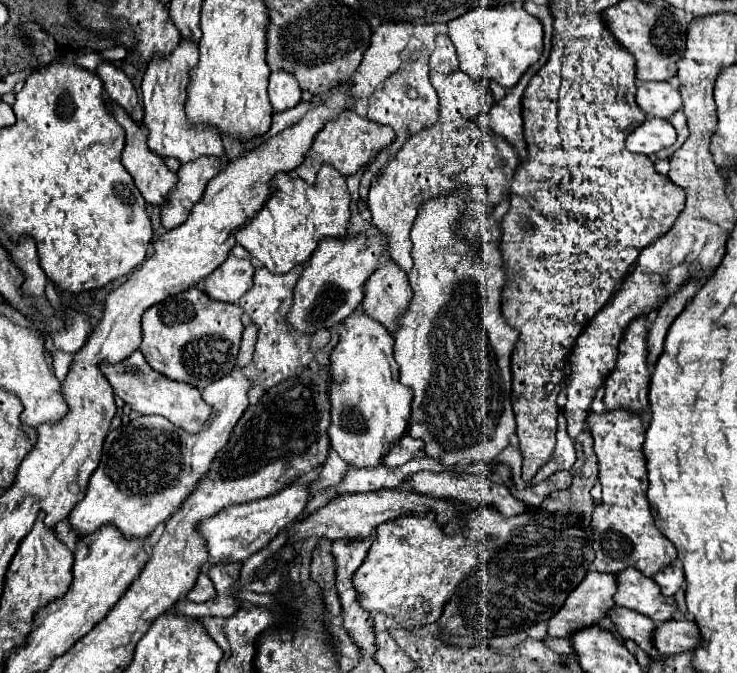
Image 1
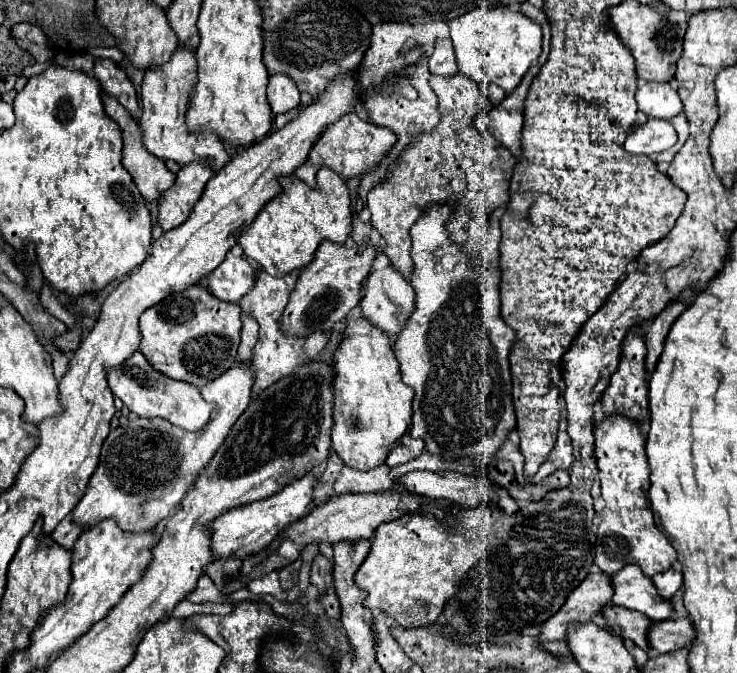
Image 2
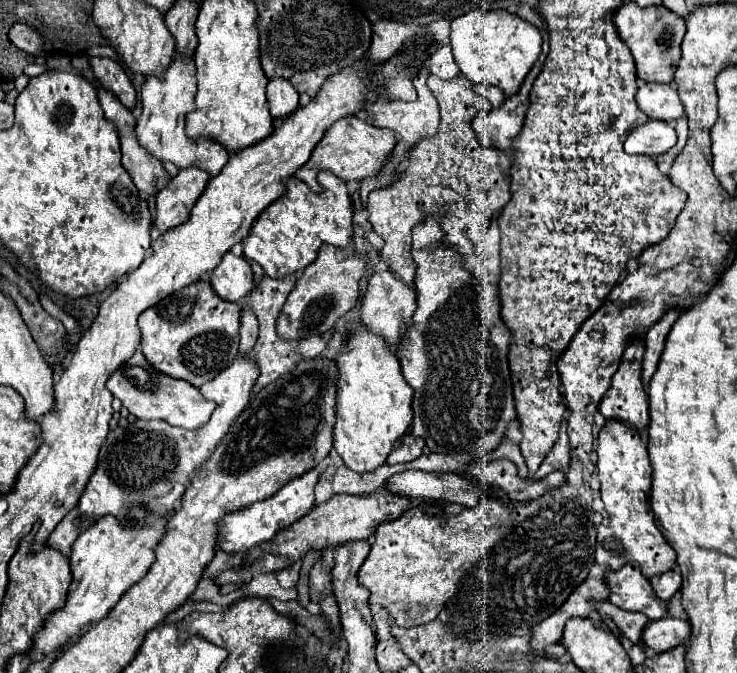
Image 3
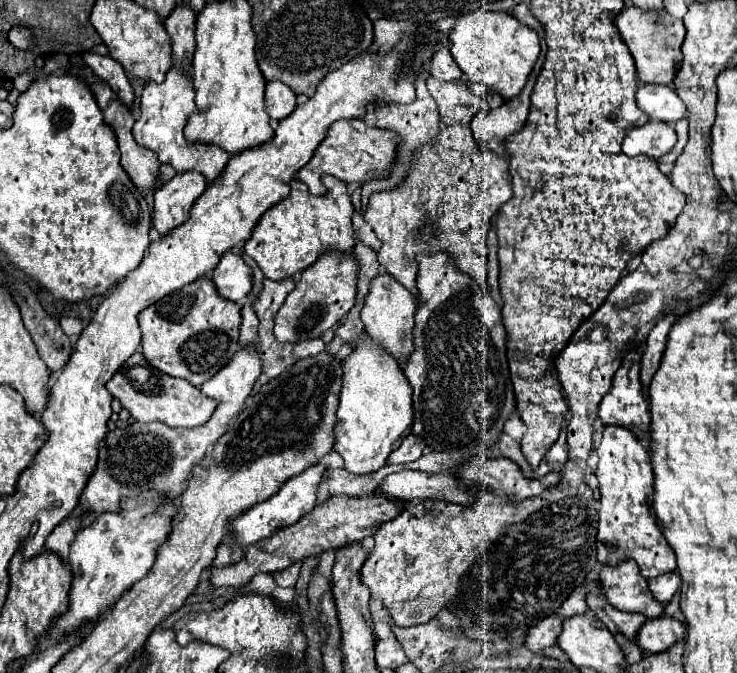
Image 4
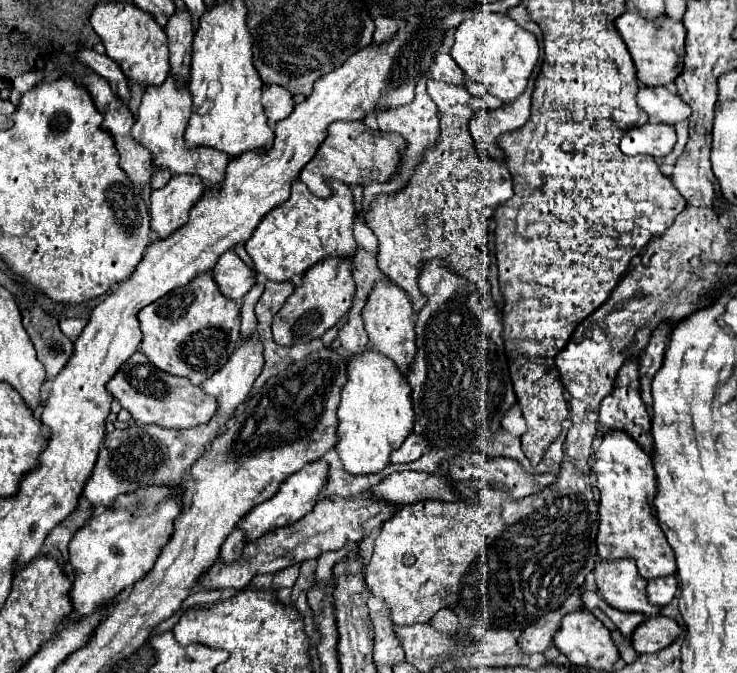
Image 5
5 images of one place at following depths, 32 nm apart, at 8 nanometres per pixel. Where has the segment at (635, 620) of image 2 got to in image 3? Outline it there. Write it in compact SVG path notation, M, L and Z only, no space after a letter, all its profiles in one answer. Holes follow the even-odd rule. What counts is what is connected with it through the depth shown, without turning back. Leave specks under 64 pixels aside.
M608 600L604 602L592 602L592 608L600 614L600 618L604 620L604 624L614 632L614 634L622 634L626 636L630 642L634 644L642 644L642 630L648 624L648 618L640 612L628 612L622 608L616 608L614 604L610 604Z

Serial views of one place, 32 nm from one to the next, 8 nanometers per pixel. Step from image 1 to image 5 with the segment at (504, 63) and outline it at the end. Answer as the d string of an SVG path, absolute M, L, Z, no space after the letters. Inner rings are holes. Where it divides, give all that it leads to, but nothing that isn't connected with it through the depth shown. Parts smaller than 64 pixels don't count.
M480 12L464 20L454 34L454 46L450 56L462 68L464 76L472 82L480 82L492 96L500 98L504 104L516 100L528 84L528 78L538 62L538 42L536 36L522 30L506 14Z

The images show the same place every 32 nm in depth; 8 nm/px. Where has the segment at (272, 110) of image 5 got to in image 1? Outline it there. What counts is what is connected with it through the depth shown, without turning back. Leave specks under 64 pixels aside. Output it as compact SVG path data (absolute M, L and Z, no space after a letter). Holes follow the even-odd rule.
M288 72L270 74L268 98L276 112L294 108L300 102L300 86L298 86L296 78L292 78L292 74L288 74Z

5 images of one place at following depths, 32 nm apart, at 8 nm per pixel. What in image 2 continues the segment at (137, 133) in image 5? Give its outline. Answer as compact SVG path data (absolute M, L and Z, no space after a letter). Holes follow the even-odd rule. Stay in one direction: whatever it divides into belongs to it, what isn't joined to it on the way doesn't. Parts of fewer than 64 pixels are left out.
M176 50L170 58L168 64L162 68L152 68L146 72L144 82L142 82L142 118L138 122L140 134L142 134L142 144L144 148L158 156L160 160L174 160L178 166L186 166L190 162L202 160L218 172L228 160L228 152L224 150L222 142L210 134L210 132L188 132L184 114L190 104L190 94L192 88L196 86L196 56L194 50Z

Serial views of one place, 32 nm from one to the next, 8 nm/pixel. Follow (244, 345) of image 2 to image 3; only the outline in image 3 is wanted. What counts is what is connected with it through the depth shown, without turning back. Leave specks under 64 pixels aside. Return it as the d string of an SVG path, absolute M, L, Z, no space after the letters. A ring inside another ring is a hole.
M248 308L242 310L242 328L240 328L240 354L248 354L254 348L254 342L258 338L258 320L248 312Z

